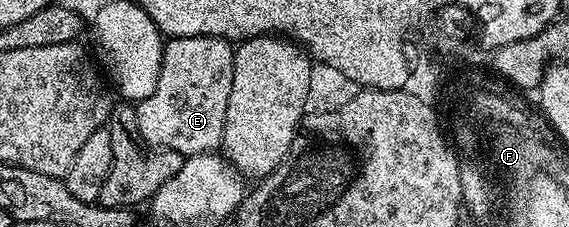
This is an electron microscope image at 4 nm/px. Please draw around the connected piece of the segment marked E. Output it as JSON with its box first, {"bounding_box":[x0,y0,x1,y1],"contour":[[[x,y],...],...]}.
{"bounding_box":[135,36,234,158],"contour":[[[178,36],[165,43],[158,86],[150,98],[135,105],[140,138],[145,144],[181,152],[186,158],[203,152],[215,153],[223,145],[226,106],[234,78],[233,51],[233,45],[219,36]]]}

